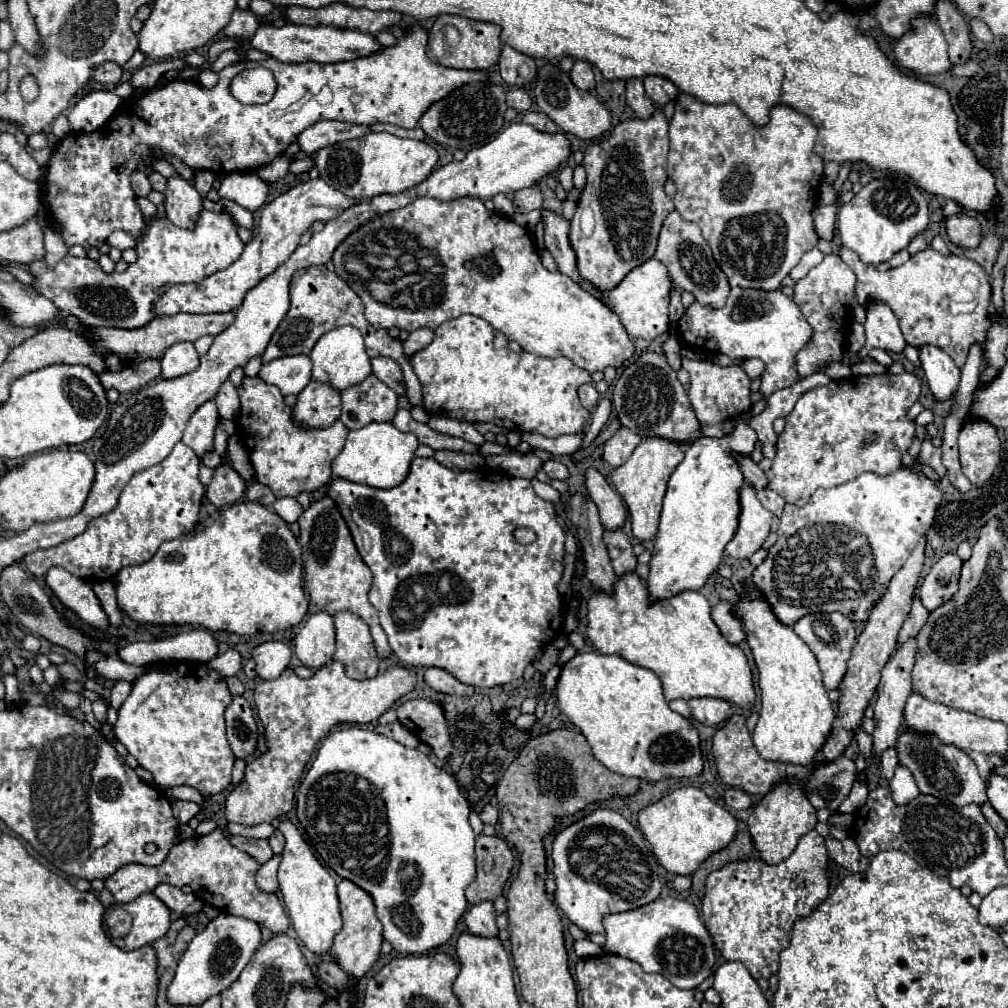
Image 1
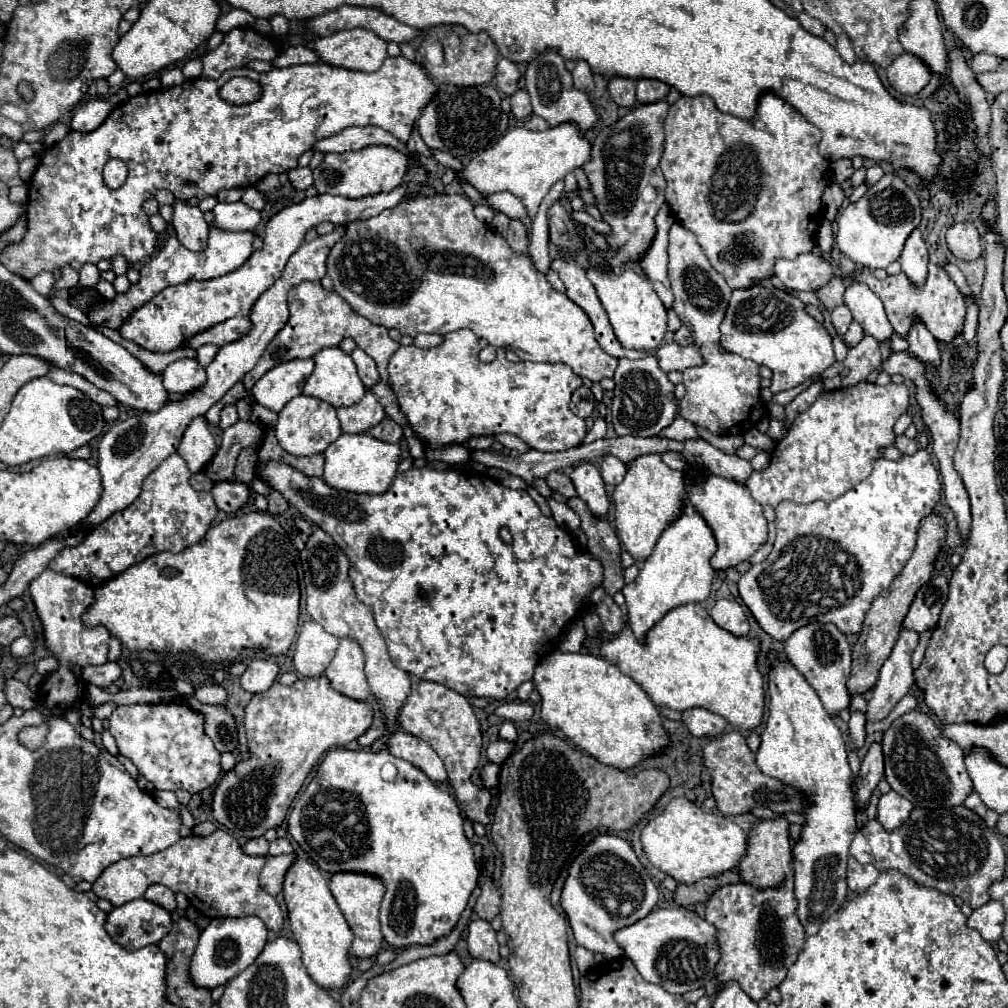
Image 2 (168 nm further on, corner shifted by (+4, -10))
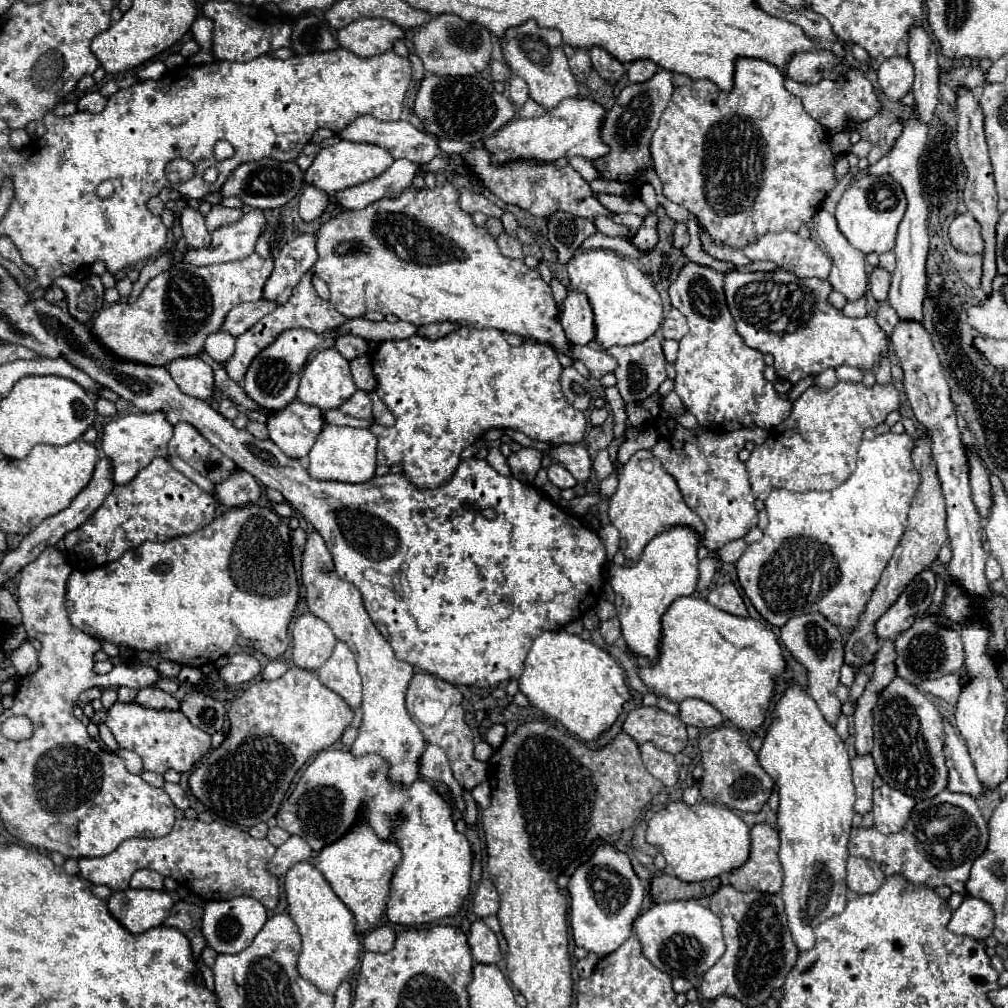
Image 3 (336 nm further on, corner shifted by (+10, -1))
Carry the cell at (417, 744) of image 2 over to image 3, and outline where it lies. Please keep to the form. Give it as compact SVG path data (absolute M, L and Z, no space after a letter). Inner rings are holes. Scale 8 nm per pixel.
M427 745L425 753L421 755L421 775L427 777L427 779L433 779L433 781L441 781L445 785L451 787L453 795L455 795L455 803L459 807L459 811L465 811L465 801L463 801L463 787L455 781L453 773L451 773L451 767L449 767L449 761L443 753L441 747L437 745Z

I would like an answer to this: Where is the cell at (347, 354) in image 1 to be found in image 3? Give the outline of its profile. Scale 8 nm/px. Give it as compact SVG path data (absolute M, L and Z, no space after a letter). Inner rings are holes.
M325 349L307 363L301 385L299 385L299 401L307 405L315 405L319 409L337 409L343 401L347 401L357 391L349 361L343 359L335 349Z

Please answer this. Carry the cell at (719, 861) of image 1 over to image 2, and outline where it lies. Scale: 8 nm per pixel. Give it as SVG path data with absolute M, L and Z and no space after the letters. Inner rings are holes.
M733 868L733 870L727 870L719 876L709 876L709 878L695 882L695 884L689 884L689 886L679 884L675 890L675 902L679 906L693 906L697 902L707 902L709 896L717 888L721 888L725 884L735 884L735 882L739 882L739 872Z

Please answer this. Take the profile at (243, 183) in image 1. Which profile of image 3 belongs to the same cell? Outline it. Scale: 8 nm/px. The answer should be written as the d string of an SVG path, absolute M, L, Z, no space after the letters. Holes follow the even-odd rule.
M215 205L215 207L209 211L209 215L205 217L205 223L207 223L207 229L209 229L209 231L215 231L215 229L219 229L219 227L223 227L223 225L231 225L231 223L239 221L241 215L243 215L241 209L227 209L227 207Z

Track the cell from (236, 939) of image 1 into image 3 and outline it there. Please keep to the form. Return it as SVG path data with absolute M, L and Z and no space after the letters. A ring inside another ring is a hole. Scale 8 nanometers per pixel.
M235 897L227 901L209 901L203 913L203 935L217 953L239 953L251 945L267 921L267 909L253 897Z

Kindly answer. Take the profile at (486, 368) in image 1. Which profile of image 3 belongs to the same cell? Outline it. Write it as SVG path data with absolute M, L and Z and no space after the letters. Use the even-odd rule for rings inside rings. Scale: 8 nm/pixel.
M461 327L435 341L421 335L401 341L383 341L369 357L377 381L375 393L395 417L395 425L385 431L379 431L379 423L369 427L379 439L377 465L403 465L403 475L419 489L433 489L449 481L461 463L461 451L473 445L489 429L513 429L531 439L549 443L579 443L585 435L587 419L563 399L559 383L563 367L555 351L545 343L529 341L511 347L499 329Z

